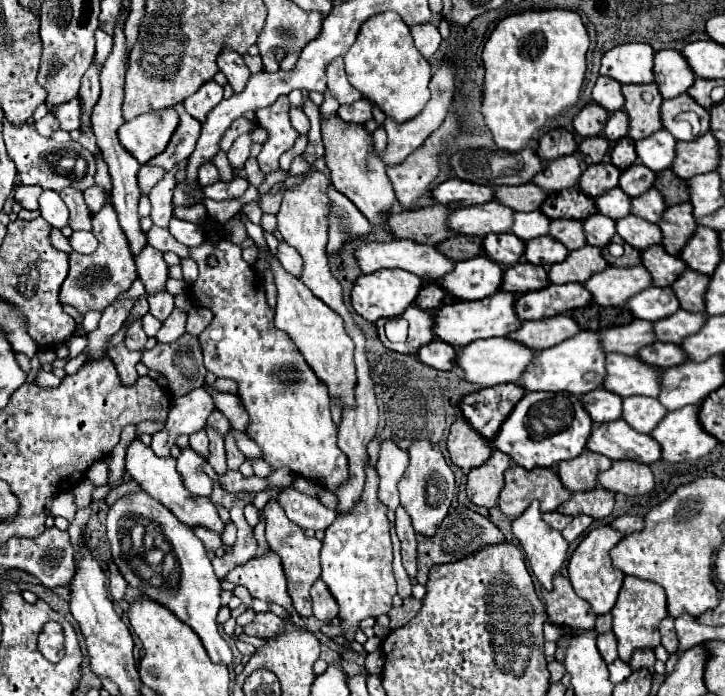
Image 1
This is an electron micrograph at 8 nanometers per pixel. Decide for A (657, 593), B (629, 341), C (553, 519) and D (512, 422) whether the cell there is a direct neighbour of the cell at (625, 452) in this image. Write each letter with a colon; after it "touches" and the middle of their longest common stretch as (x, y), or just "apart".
A: apart
B: apart
C: apart
D: touches (590, 436)

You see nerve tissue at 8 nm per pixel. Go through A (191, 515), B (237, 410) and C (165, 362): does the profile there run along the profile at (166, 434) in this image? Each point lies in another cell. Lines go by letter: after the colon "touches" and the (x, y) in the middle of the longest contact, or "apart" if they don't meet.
A: touches (158, 455)
B: touches (210, 396)
C: touches (188, 392)

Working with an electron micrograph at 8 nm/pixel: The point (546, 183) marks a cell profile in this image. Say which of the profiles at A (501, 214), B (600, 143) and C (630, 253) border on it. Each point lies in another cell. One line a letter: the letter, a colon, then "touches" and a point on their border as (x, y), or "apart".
A: apart
B: touches (580, 159)
C: apart

